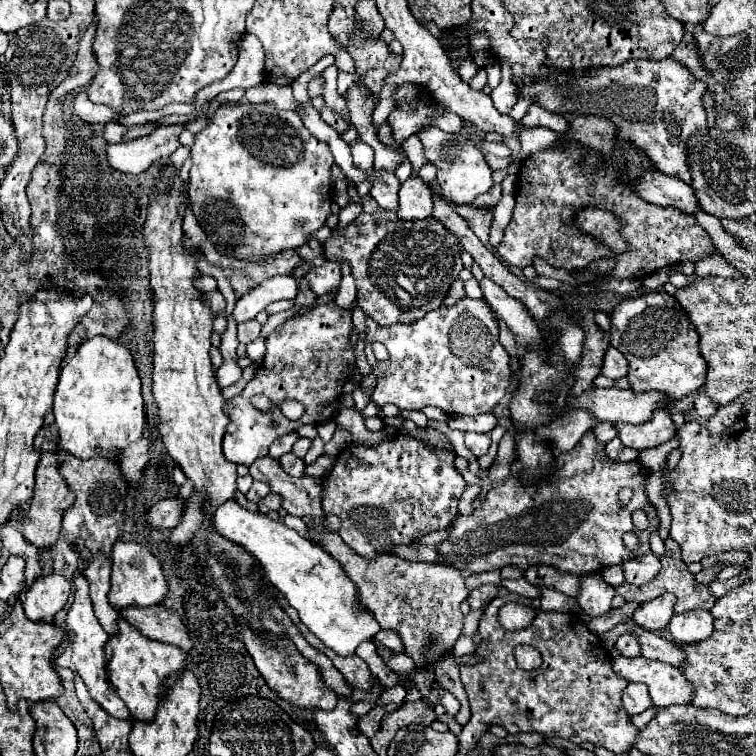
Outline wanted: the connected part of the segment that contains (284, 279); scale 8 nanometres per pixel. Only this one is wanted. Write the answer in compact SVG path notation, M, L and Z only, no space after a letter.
M273 276L253 290L249 290L241 300L237 300L233 318L237 324L253 320L267 304L275 300L293 300L297 296L297 280L293 276Z

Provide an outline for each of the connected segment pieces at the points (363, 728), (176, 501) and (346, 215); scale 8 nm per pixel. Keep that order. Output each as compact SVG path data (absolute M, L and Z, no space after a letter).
M387 704L387 706L375 706L369 710L367 716L363 716L359 722L357 722L357 728L361 734L365 734L367 738L373 738L377 728L379 728L379 722L381 718L387 714L387 712L393 712L398 709L402 704Z
M171 498L171 500L161 500L153 506L149 506L145 520L149 528L155 530L165 530L165 528L175 528L181 520L183 512L183 498Z
M351 202L351 204L347 204L345 208L341 208L341 212L339 212L339 224L341 226L345 226L349 220L353 220L357 214L361 214L363 210L361 210L361 204L359 202Z

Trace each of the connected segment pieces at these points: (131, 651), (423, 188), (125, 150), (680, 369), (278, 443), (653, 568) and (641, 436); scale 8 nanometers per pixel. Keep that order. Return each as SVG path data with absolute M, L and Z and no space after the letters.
M119 618L119 634L115 634L105 646L105 658L109 668L109 682L119 698L129 708L131 716L139 722L151 722L157 714L157 706L167 686L165 680L185 670L185 652L173 644L161 644L141 636L135 628L129 628Z
M419 176L407 178L399 190L397 216L401 220L423 220L431 216L431 210L433 210L431 188Z
M181 124L161 126L153 136L145 140L133 140L133 144L107 144L107 162L111 168L125 174L141 174L151 164L167 158L179 146L179 134L183 132Z
M647 292L623 300L611 314L611 346L629 362L627 378L635 392L669 392L683 398L703 386L707 362L699 352L699 334L681 304L667 292Z
M291 432L291 434L285 434L285 436L281 436L281 438L277 438L273 444L271 444L271 448L269 448L269 456L271 458L281 458L283 454L287 454L287 452L291 452L291 446L295 444L295 440L297 440L299 436L295 434L295 432Z
M647 552L647 554L643 554L639 558L633 558L633 560L627 560L623 564L625 580L629 584L635 584L635 586L643 586L649 580L653 580L653 576L657 576L659 568L661 568L659 558L653 552Z
M655 412L653 420L645 424L615 424L619 430L619 440L633 448L633 450L645 450L645 448L655 448L667 440L671 440L677 432L671 414L669 412Z

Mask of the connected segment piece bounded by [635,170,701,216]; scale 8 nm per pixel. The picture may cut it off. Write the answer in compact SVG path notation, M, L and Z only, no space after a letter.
M659 170L643 172L639 186L635 186L635 192L655 206L673 206L691 216L701 210L695 190L689 184Z

